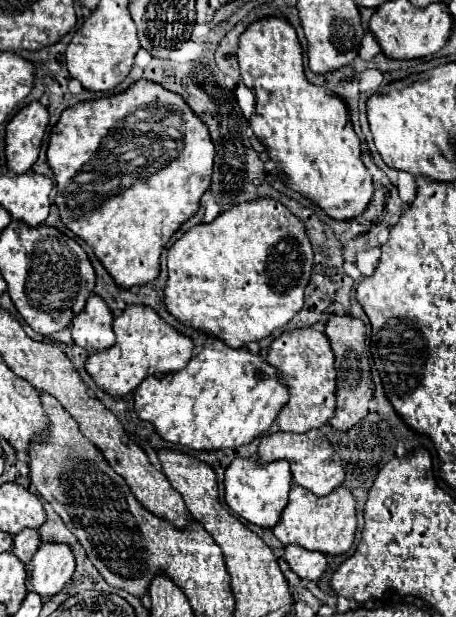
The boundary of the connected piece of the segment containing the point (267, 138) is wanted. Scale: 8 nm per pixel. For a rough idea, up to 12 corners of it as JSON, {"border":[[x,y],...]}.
{"border":[[286,16],[236,56],[250,126],[288,188],[336,220],[374,184],[348,108],[308,82]]}

